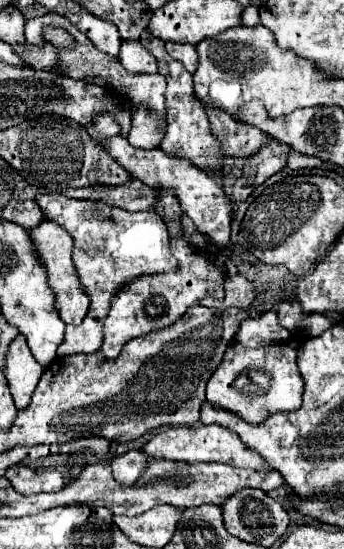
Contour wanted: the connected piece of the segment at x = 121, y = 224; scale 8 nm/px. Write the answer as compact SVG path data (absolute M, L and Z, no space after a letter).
M59 193L37 195L47 221L53 221L69 231L73 237L73 265L79 275L79 283L91 299L91 307L81 325L66 325L65 339L57 349L59 357L73 353L95 353L103 343L103 317L109 311L109 303L123 283L139 275L157 275L169 269L177 269L177 259L169 249L169 233L165 221L155 211L129 213L119 207L111 207L103 201L77 201Z

